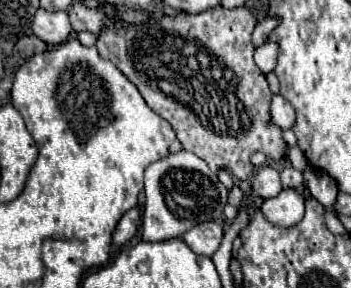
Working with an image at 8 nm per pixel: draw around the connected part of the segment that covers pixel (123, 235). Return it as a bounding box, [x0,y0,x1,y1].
[113,207,139,245]

